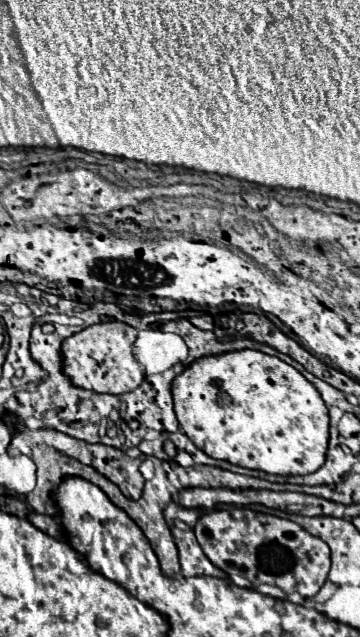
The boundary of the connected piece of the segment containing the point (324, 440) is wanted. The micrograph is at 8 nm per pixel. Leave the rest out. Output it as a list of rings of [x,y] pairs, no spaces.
[[[256,350],[200,358],[172,384],[174,410],[186,436],[208,456],[278,476],[316,472],[328,450],[328,408],[296,368]]]

